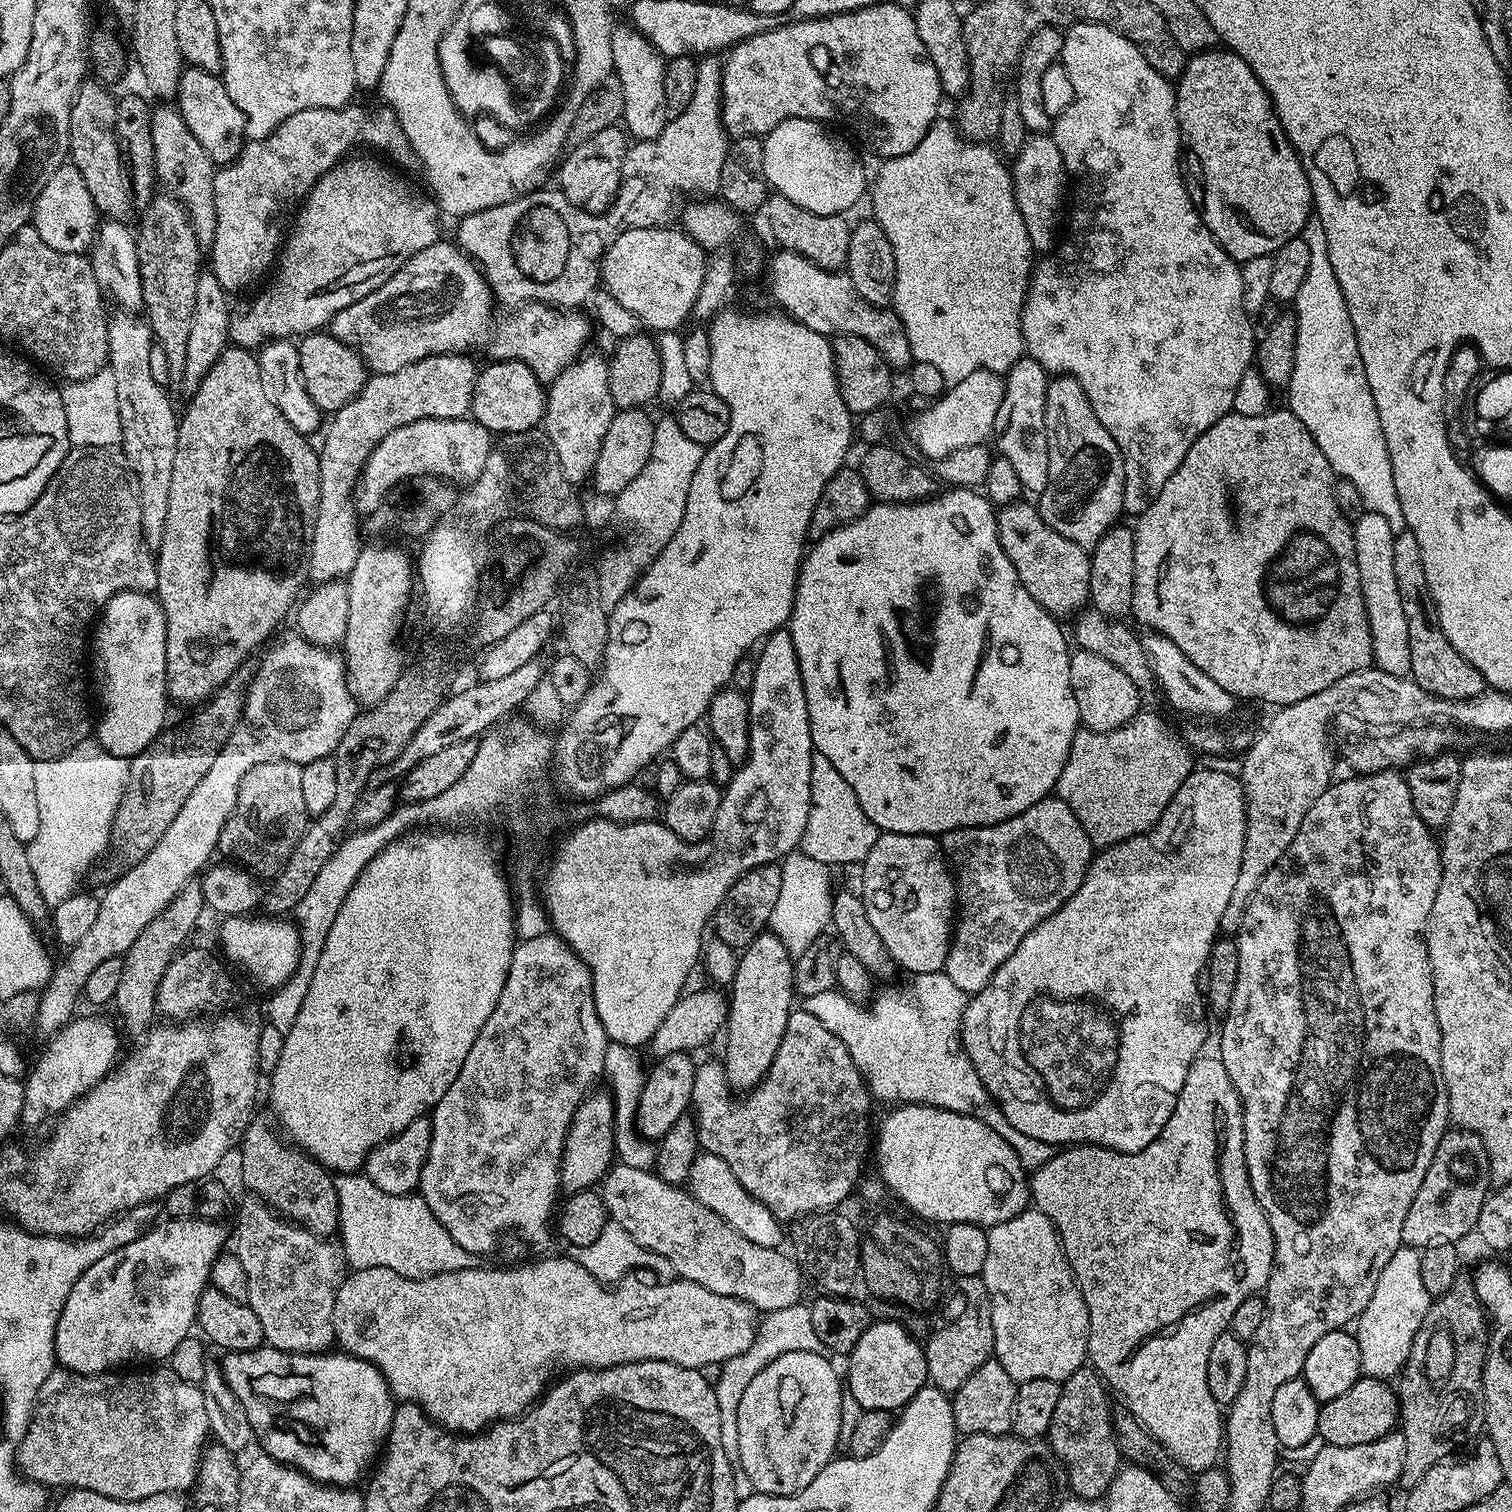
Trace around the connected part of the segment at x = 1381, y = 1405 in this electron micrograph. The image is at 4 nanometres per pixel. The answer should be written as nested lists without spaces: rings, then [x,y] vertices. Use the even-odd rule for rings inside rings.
[[[1364,1376],[1338,1398],[1325,1401],[1319,1410],[1317,1437],[1334,1446],[1358,1446],[1376,1441],[1393,1431],[1399,1423],[1399,1399],[1388,1390],[1383,1379]]]

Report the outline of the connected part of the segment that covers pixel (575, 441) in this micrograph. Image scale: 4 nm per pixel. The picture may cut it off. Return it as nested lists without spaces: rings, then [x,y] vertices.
[[[581,355],[579,360],[566,365],[552,379],[547,385],[544,401],[542,430],[558,454],[565,480],[573,486],[579,486],[591,477],[606,430],[610,430],[610,422],[618,411],[610,394],[608,360],[588,355]]]

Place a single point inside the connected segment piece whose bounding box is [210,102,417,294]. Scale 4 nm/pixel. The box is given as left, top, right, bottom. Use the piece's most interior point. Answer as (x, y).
(253, 196)

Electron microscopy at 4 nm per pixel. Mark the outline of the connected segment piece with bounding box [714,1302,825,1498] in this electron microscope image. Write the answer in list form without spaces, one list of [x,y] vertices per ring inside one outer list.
[[[797,1302],[782,1310],[765,1312],[759,1317],[756,1325],[756,1341],[742,1354],[724,1361],[720,1365],[720,1377],[715,1384],[718,1398],[718,1414],[722,1430],[722,1450],[726,1450],[726,1458],[730,1462],[730,1474],[734,1478],[734,1494],[737,1498],[753,1495],[754,1489],[750,1478],[746,1478],[746,1470],[742,1470],[738,1458],[738,1402],[742,1402],[742,1390],[750,1386],[750,1378],[758,1374],[774,1358],[787,1352],[824,1352],[822,1338],[814,1331],[814,1322],[810,1318],[810,1307],[807,1303]]]

